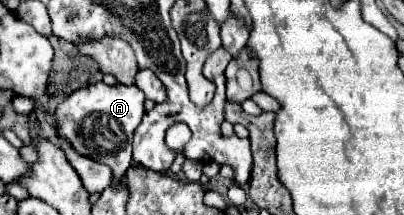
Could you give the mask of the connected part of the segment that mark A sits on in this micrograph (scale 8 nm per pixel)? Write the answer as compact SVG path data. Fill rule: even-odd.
M103 81L87 85L83 89L73 91L57 107L57 131L69 139L77 153L109 165L113 171L113 185L121 185L119 181L125 169L131 165L133 131L141 123L141 117L145 113L143 101L145 97L135 85L105 85Z

